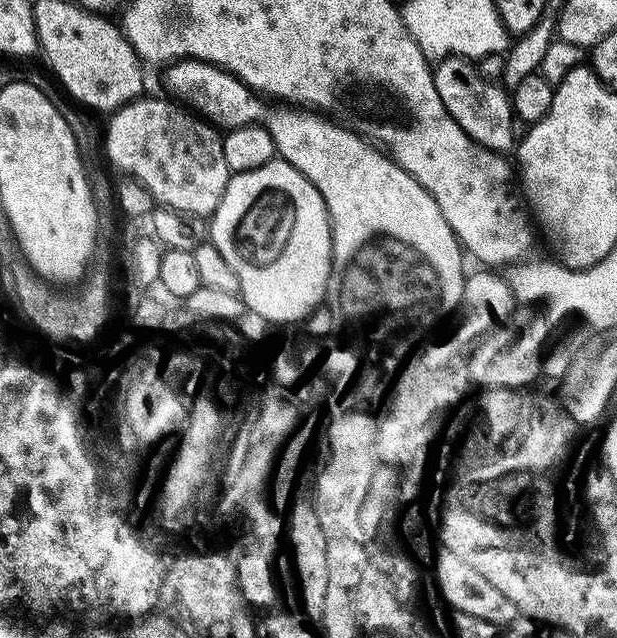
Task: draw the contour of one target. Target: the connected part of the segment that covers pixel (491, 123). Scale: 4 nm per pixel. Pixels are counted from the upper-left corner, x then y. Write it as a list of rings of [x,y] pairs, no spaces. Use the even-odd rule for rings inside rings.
[[[450,55],[439,60],[432,72],[438,97],[442,97],[444,107],[458,121],[458,125],[478,145],[491,151],[508,153],[517,142],[511,132],[513,121],[512,101],[509,92],[499,82],[486,79],[477,71],[477,64],[463,55]]]

